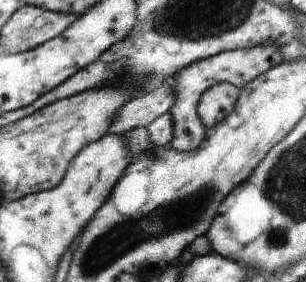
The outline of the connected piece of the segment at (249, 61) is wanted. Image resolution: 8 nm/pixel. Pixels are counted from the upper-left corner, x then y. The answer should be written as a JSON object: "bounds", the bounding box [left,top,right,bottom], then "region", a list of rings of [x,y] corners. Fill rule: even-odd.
{"bounds":[166,46,282,153],"region":[[[258,46],[248,49],[237,49],[232,51],[221,52],[220,55],[200,60],[192,63],[178,72],[174,72],[172,76],[166,76],[168,85],[168,94],[172,96],[172,106],[169,113],[172,117],[172,140],[168,146],[174,148],[178,152],[191,153],[197,151],[201,147],[202,142],[206,138],[205,124],[202,124],[201,116],[198,116],[198,102],[200,97],[213,87],[216,83],[230,83],[239,90],[246,87],[258,76],[269,72],[270,68],[276,67],[282,62],[282,54],[278,50],[274,50],[272,46]]]}

